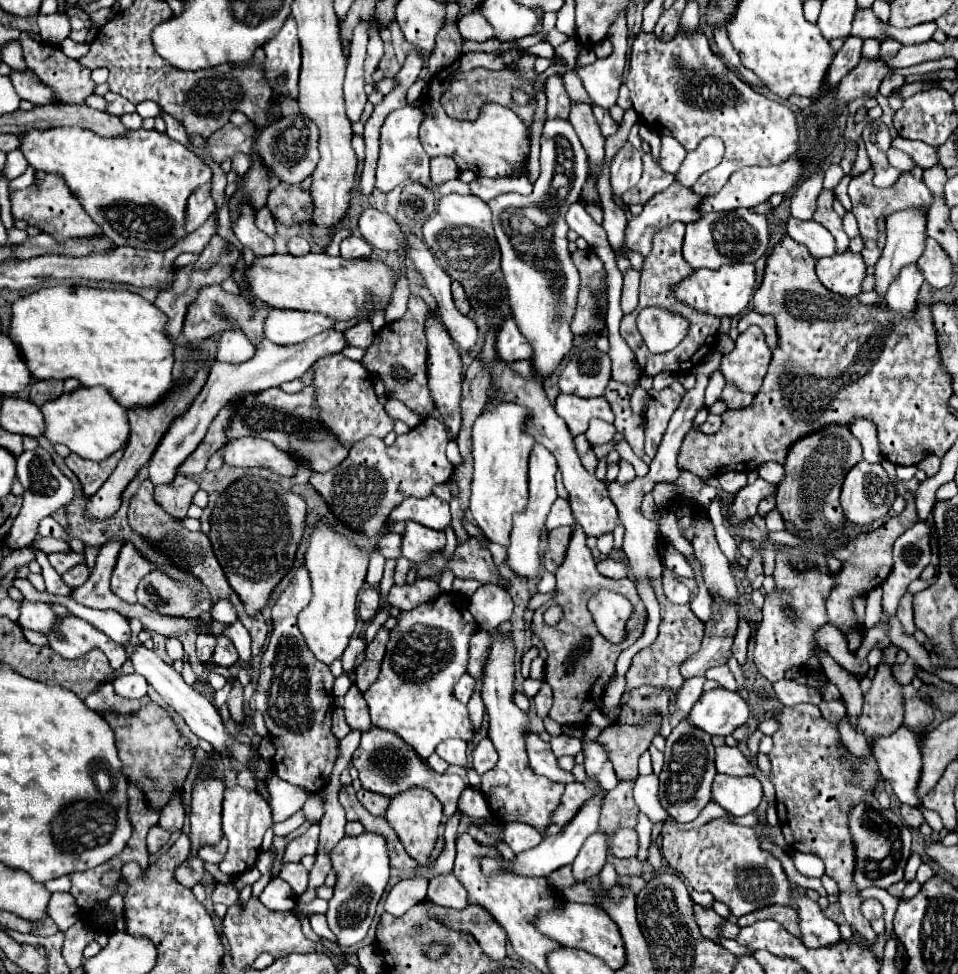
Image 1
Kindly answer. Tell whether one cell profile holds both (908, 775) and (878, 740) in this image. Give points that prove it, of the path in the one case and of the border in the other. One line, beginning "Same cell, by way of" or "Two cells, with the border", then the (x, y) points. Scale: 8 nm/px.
Same cell, by way of (898, 757)

